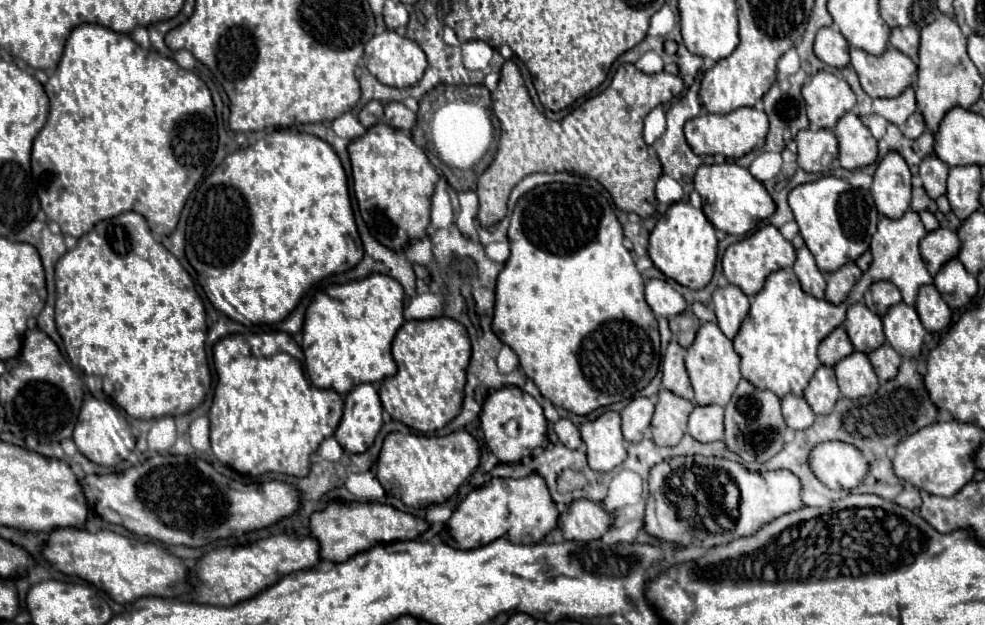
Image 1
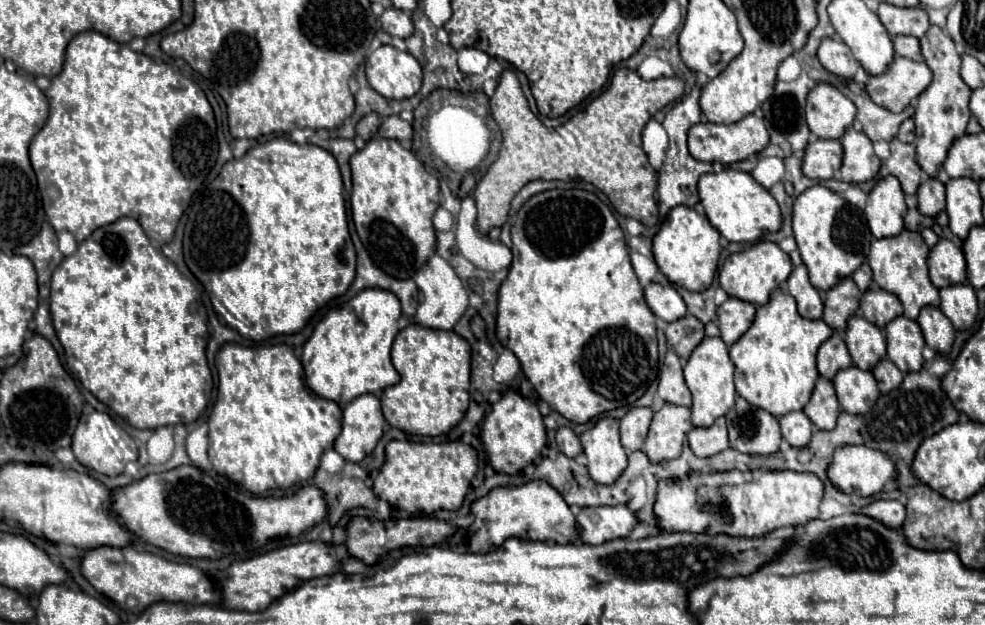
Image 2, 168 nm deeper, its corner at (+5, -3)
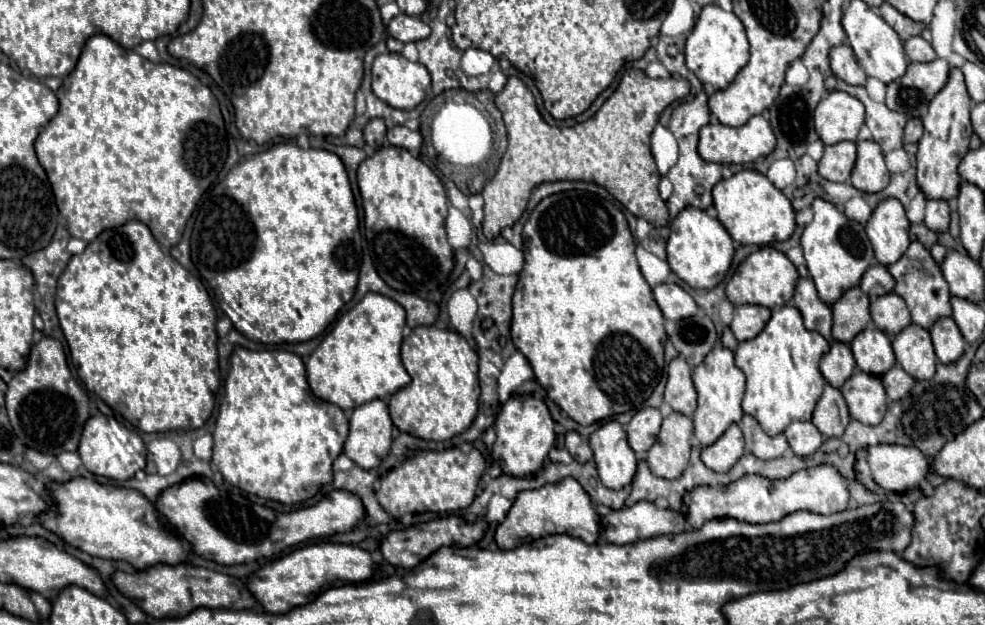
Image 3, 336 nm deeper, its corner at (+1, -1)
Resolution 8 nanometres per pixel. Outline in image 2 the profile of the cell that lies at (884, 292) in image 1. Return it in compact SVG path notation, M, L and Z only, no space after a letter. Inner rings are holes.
M873 286L861 298L861 312L867 320L871 320L871 324L885 328L889 320L903 314L903 306L895 294Z

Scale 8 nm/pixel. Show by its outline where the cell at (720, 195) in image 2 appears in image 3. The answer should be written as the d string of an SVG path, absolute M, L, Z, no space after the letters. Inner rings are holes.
M741 170L729 180L721 180L713 190L713 204L717 218L723 222L727 232L739 244L767 246L771 242L783 242L795 232L795 210L789 198L777 190L771 180L755 170Z

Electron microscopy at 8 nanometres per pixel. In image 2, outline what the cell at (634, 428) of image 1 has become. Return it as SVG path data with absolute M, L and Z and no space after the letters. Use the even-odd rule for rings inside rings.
M631 408L621 418L621 444L625 446L627 452L641 450L647 438L651 416L653 416L651 408Z

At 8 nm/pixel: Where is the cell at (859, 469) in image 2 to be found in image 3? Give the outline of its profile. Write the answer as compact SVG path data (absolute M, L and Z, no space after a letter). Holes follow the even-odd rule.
M879 444L879 446L869 446L869 448L859 450L855 470L859 472L859 480L871 492L877 492L877 494L899 492L899 494L903 494L909 490L917 490L919 484L927 478L927 474L931 472L931 458L925 456L915 446Z

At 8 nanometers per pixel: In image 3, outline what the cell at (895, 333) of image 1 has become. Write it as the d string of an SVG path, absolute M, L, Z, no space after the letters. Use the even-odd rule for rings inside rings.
M909 324L905 330L901 330L893 338L893 350L895 350L897 362L915 380L933 378L937 358L933 352L931 336L925 328L917 326L917 324Z

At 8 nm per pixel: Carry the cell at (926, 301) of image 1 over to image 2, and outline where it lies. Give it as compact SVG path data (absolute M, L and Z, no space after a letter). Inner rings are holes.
M923 306L917 318L921 332L925 336L925 342L929 348L935 352L949 352L953 338L955 338L955 328L947 316L937 306Z

